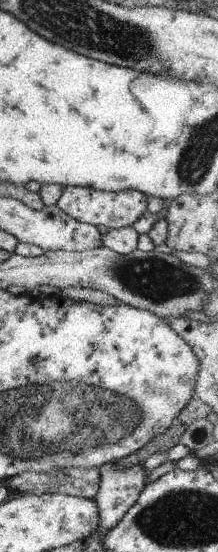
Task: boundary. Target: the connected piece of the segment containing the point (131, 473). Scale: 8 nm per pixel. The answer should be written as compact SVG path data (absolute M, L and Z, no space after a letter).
M113 462L103 463L97 468L100 473L98 490L94 502L98 505L98 535L119 523L125 512L135 503L145 487L145 479L150 472L143 464L129 468L117 467Z

